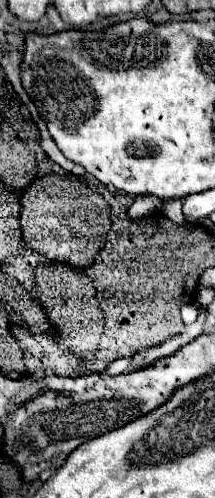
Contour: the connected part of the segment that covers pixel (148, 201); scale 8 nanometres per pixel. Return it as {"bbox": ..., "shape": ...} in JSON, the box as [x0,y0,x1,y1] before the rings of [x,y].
{"bbox":[128,195,163,219],"shape":[[[138,195],[134,197],[134,203],[128,209],[128,217],[136,219],[153,215],[159,212],[163,207],[162,200],[152,195]]]}

